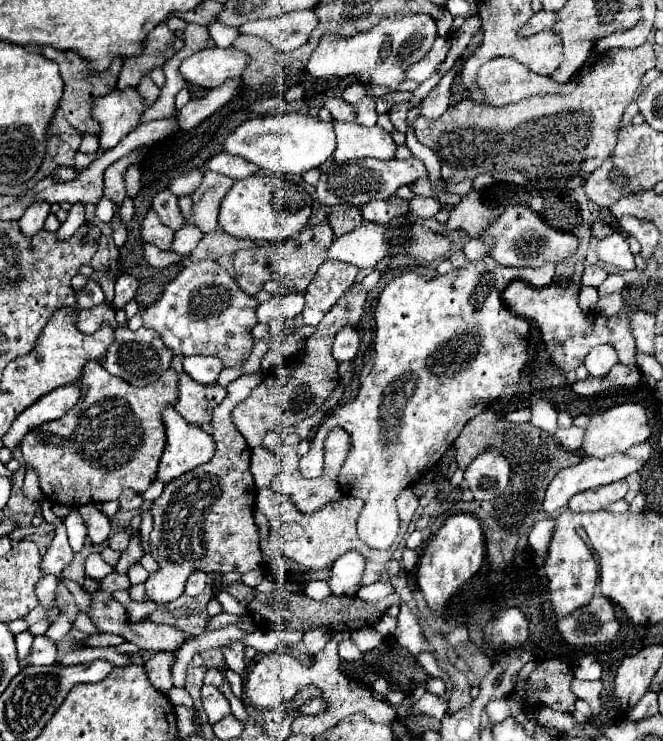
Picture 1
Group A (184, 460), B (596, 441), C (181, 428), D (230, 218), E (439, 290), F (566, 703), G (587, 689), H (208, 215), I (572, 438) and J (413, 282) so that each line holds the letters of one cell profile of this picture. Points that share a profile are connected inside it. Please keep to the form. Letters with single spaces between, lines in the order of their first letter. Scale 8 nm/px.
A C
B
D
E J
F
G
H
I

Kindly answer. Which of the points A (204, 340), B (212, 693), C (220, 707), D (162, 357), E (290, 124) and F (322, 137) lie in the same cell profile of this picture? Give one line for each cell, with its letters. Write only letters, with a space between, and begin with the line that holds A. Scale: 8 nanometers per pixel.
A
B C
D
E F

